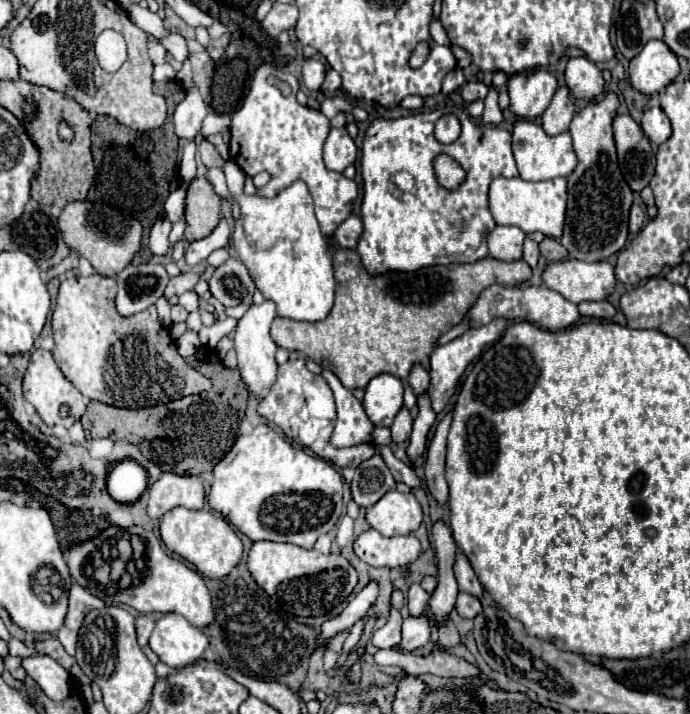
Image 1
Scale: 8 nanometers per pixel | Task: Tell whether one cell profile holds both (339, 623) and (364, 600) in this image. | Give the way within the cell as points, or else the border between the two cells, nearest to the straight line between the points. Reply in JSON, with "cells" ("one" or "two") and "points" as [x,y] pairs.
{"cells":"one","points":[[353,615]]}

